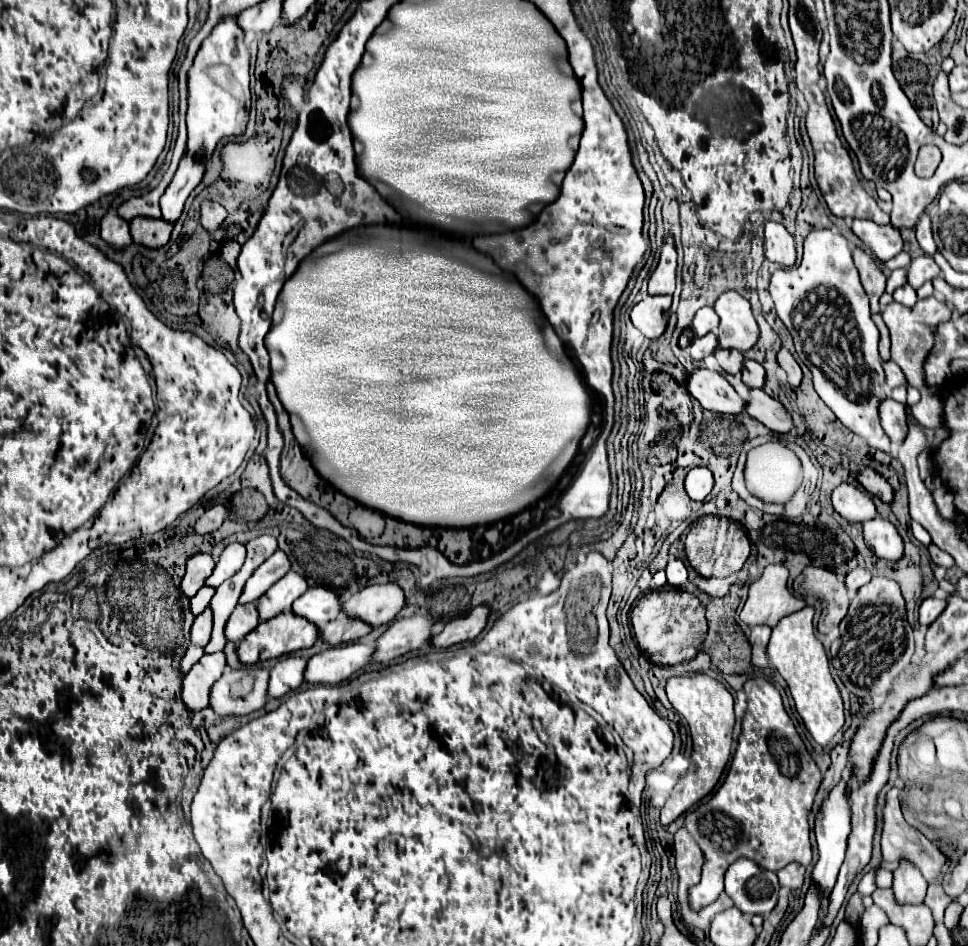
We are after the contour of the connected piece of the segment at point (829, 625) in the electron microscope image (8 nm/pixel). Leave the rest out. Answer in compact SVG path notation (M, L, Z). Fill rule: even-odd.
M807 567L801 577L793 583L793 589L801 595L813 595L821 599L823 613L819 619L819 631L827 633L837 627L847 615L849 597L845 583L835 575L835 571L825 567Z

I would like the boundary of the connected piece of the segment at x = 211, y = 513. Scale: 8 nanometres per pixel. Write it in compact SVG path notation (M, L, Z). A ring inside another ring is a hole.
M213 505L211 509L207 509L195 523L195 533L205 535L211 533L215 529L221 527L221 523L227 519L227 509L223 505Z

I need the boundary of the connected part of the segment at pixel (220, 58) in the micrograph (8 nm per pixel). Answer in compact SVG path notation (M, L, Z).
M227 17L219 23L213 33L199 47L191 69L187 71L187 157L193 161L205 161L205 169L213 159L215 147L229 137L245 133L251 109L251 89L249 89L249 49L245 45L245 35L237 25L237 17Z

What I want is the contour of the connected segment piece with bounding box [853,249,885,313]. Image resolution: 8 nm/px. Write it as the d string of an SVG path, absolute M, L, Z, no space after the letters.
M861 249L853 251L853 261L855 261L855 267L857 267L859 275L861 275L863 289L871 299L871 311L881 313L879 297L885 291L885 273L883 273L883 269L877 265L877 259L873 259L871 255L867 255Z

